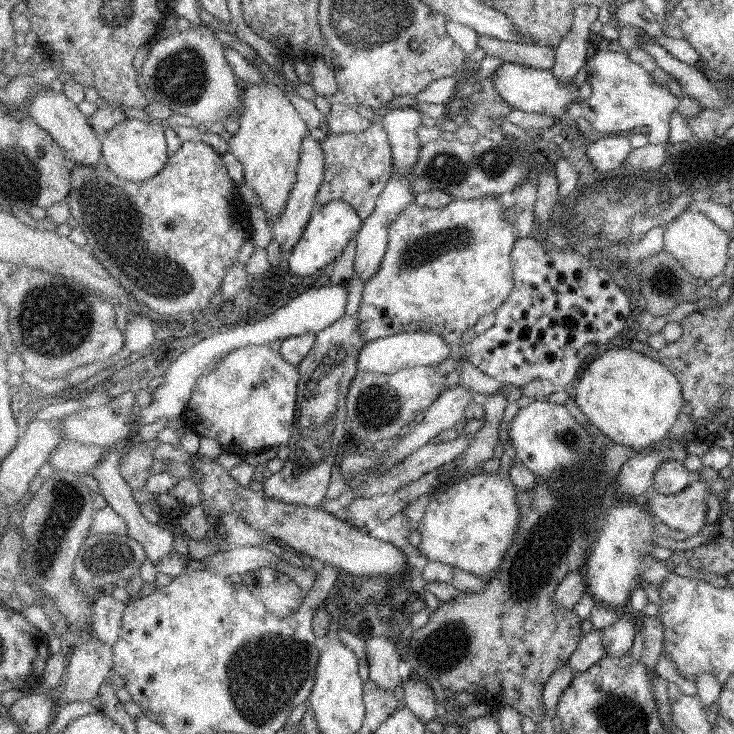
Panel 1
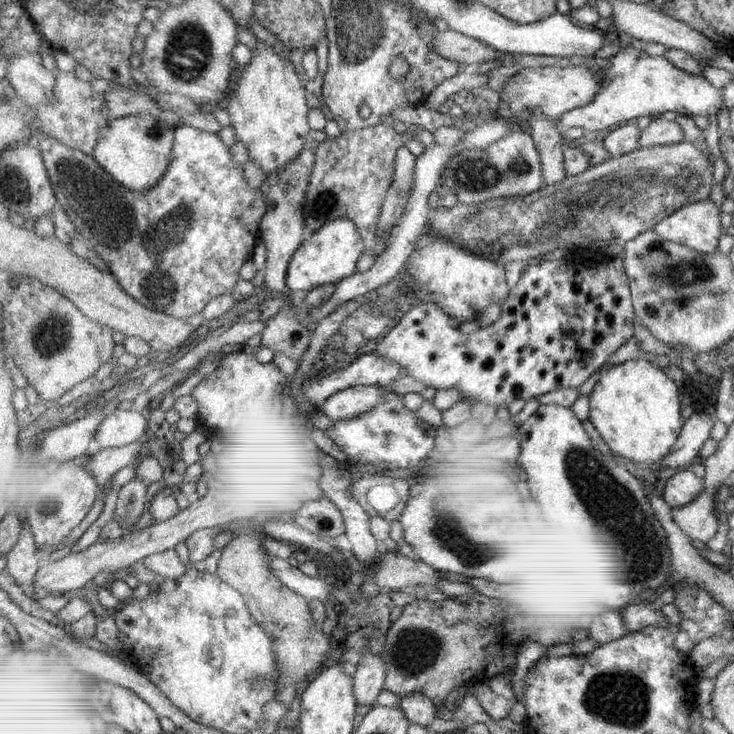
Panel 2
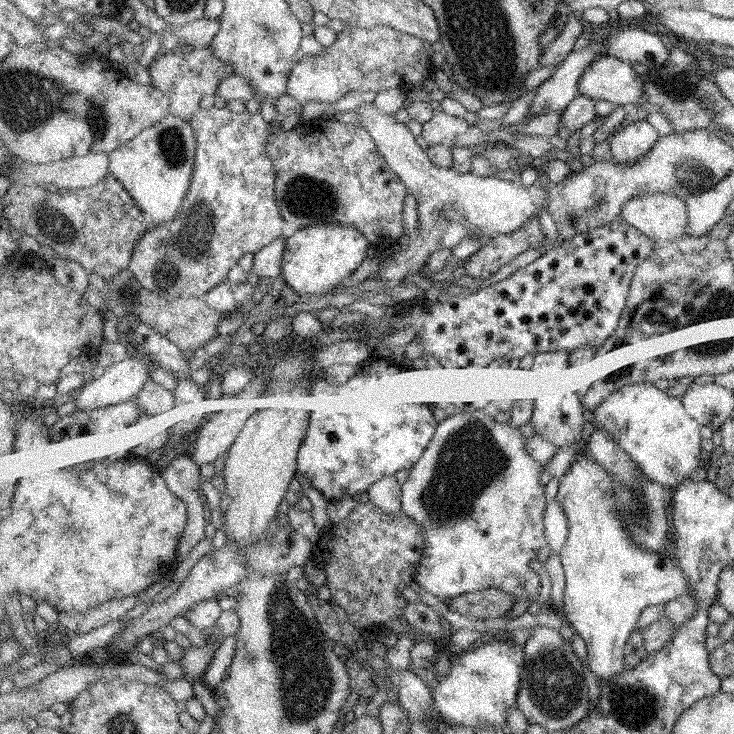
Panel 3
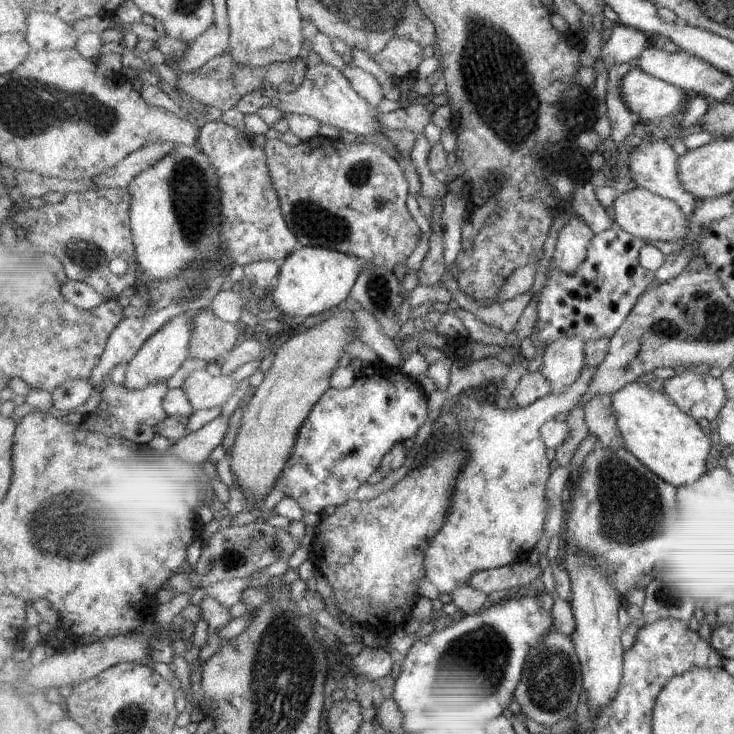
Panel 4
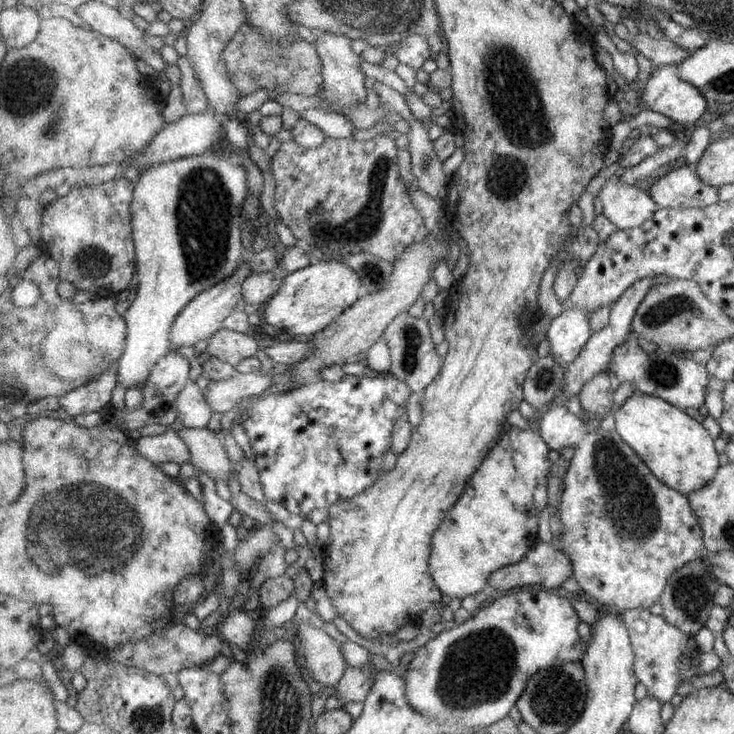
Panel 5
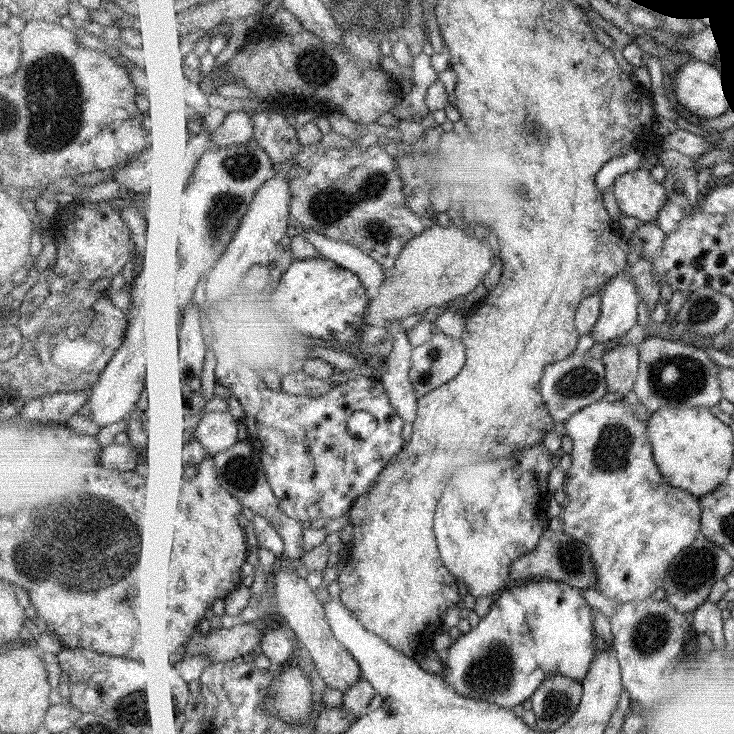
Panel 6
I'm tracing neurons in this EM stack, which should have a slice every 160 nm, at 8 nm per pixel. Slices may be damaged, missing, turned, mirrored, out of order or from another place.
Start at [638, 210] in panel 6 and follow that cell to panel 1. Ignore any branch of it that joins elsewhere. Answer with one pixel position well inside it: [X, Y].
[694, 239]

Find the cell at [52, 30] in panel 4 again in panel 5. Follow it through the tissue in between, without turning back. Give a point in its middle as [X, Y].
[107, 21]

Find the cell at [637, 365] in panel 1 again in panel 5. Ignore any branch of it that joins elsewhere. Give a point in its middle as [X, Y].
[676, 448]

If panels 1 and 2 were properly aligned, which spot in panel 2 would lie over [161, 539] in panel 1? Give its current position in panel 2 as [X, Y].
[154, 537]

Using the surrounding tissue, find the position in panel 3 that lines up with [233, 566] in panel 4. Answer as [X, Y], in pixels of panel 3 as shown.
[236, 578]

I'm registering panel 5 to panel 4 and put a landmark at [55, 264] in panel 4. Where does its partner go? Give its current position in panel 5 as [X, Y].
[47, 268]

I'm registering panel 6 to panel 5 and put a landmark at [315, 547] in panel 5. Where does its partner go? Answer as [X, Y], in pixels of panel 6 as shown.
[333, 551]

